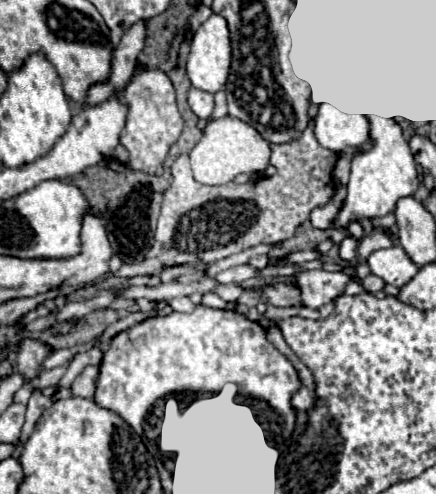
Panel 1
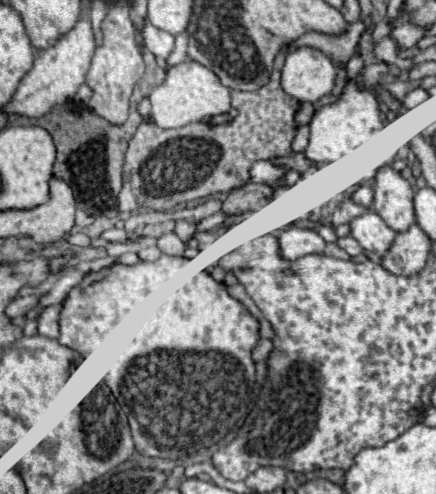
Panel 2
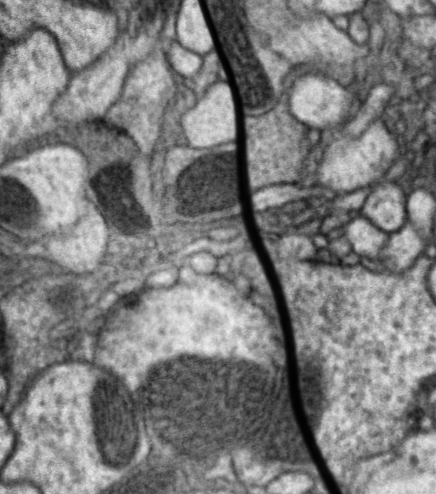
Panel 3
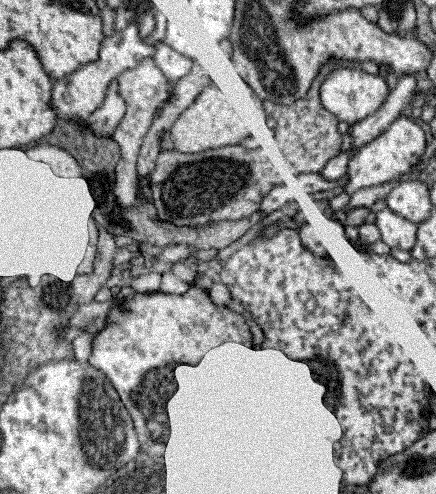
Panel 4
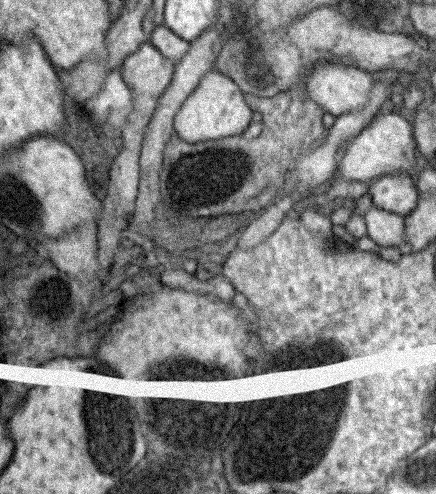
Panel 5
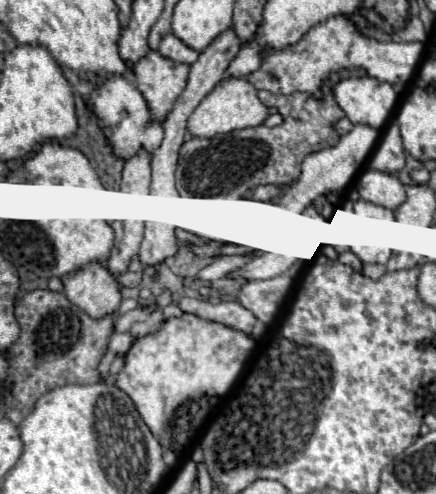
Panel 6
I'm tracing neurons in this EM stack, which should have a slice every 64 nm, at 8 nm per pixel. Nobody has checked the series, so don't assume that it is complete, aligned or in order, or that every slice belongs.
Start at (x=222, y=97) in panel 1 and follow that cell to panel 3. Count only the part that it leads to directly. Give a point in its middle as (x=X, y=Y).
(x=207, y=77)

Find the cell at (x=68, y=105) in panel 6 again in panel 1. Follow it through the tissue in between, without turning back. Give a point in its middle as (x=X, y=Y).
(x=34, y=115)

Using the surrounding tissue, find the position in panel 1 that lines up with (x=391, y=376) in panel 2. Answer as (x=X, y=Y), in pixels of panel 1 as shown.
(x=416, y=410)

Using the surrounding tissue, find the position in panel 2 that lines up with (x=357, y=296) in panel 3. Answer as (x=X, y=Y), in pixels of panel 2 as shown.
(x=369, y=293)

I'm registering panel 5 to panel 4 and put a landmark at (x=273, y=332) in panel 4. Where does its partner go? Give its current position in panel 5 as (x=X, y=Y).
(x=278, y=322)

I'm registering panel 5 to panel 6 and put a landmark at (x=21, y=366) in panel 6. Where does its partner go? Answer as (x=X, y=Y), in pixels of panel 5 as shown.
(x=12, y=340)

